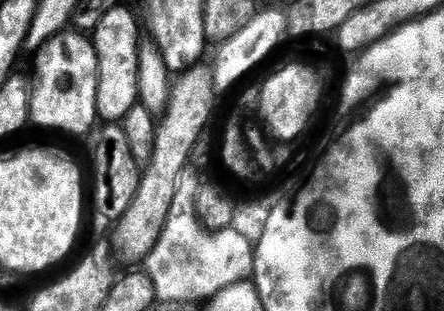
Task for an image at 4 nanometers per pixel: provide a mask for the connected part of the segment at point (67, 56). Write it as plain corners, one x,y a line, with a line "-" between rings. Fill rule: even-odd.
67,29
52,36
38,48
35,59
35,83
31,87
32,124
51,131
68,131
83,135
97,123
97,93
99,92
99,60
95,44
86,34

